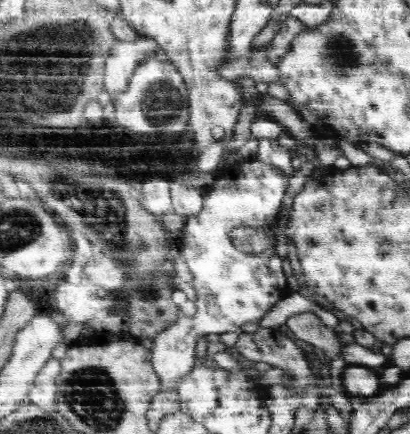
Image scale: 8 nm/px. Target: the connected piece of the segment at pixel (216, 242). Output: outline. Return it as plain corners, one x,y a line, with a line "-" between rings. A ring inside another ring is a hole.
256,159
242,161
240,165
234,165
234,171
228,169
226,175
220,175
206,191
204,191
204,207
198,215
188,215
186,227
180,231
180,254
188,264
192,275
196,277
194,289
198,293
195,301
197,313
194,317
180,315
178,321
156,335
153,341
151,363
157,375
161,379
161,389
178,389
178,382
190,375
195,367
195,349
198,339
209,333
232,333
241,334
242,325
246,323
259,323
278,301
286,297
290,290
282,268
282,258
276,254
276,247
268,247
259,255
248,255
235,250
234,245
228,240
232,229
239,226
254,227
255,230
270,232
275,226
282,207
282,201
286,197
288,189
288,176

